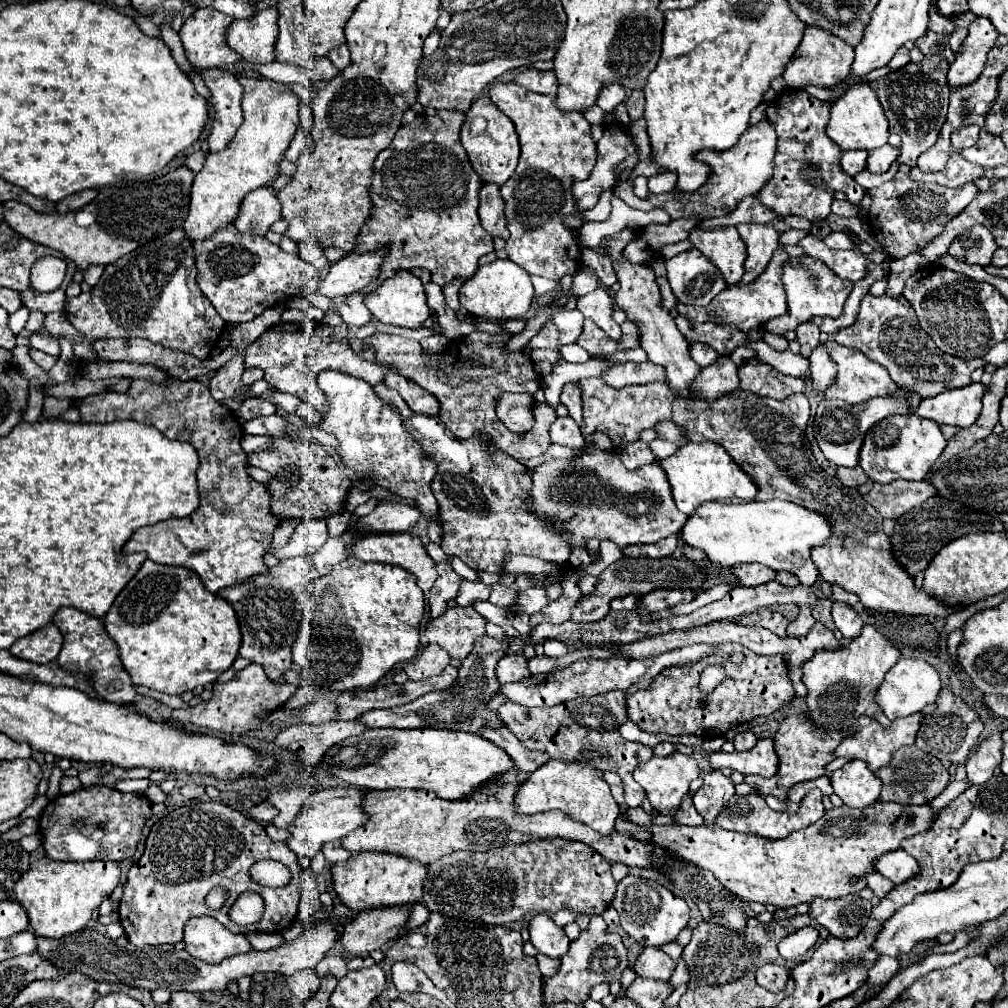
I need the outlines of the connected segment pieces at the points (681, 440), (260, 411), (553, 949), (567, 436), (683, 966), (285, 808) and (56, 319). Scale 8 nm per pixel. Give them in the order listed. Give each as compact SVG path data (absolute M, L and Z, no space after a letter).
M671 419L669 421L661 421L657 427L657 433L662 440L675 441L677 445L685 445L685 435L683 435L683 429L679 425L675 425Z
M253 397L253 399L245 399L245 401L243 401L243 405L241 405L239 411L237 411L237 419L239 419L241 423L245 423L245 421L249 421L249 419L253 419L253 417L271 415L271 413L275 413L275 411L277 411L277 407L275 407L271 401L261 399L261 397Z
M539 913L531 917L529 933L531 933L531 943L535 945L535 949L553 959L563 957L571 943L563 927L559 927L547 913Z
M557 419L551 425L551 443L567 445L571 449L581 449L585 445L579 425L573 419Z
M681 957L681 959L679 959L679 965L677 965L677 969L675 969L673 977L671 977L671 985L673 985L673 987L679 987L681 983L687 983L687 981L689 981L689 969L687 969L687 963L685 963L685 959Z
M293 787L293 789L271 793L267 801L279 809L279 815L273 819L273 825L279 829L289 829L291 821L299 813L303 801L307 801L309 793L311 793L309 787Z
M51 313L51 315L47 315L45 317L45 329L51 331L51 335L55 335L59 339L61 337L69 339L71 343L79 339L79 333L69 325L69 321L67 321L67 317L63 313Z

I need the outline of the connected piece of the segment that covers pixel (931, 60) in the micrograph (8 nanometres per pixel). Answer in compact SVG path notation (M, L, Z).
M931 55L931 57L923 57L923 61L919 63L907 63L903 69L871 81L877 83L875 93L889 121L889 131L901 135L903 145L897 159L905 165L915 167L917 157L927 149L931 149L939 137L939 129L945 123L947 105L949 105L947 69L949 63L943 61L941 55Z

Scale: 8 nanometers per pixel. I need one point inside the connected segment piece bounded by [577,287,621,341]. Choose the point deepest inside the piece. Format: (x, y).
(597, 305)

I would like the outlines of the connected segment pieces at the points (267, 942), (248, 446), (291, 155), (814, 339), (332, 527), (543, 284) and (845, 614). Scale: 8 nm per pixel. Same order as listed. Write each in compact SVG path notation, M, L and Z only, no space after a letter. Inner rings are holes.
M245 933L245 937L257 951L269 951L269 949L275 949L285 943L281 939L281 935L277 935L277 933Z
M245 435L241 441L241 447L245 453L253 453L259 449L267 449L271 445L271 437L257 437L257 435Z
M299 131L299 133L295 135L295 139L291 141L291 147L287 149L285 159L295 163L295 161L305 153L305 151L309 151L307 147L313 147L313 141L311 141L311 137L309 137L305 131Z
M803 323L797 329L797 339L802 345L802 354L808 358L813 349L819 345L819 327L815 327L813 323Z
M341 511L341 513L337 513L337 515L331 515L331 517L327 517L326 523L329 525L329 535L343 535L345 533L345 529L347 529L347 525L349 525L349 521L351 521L351 513L349 511Z
M532 276L531 281L535 290L536 296L545 295L559 288L559 282L545 279L539 276Z
M835 603L833 605L833 611L831 611L831 617L833 617L833 623L835 627L843 633L843 637L847 639L853 639L859 635L861 627L863 627L863 621L861 617L853 611L853 607L845 605L845 603Z

